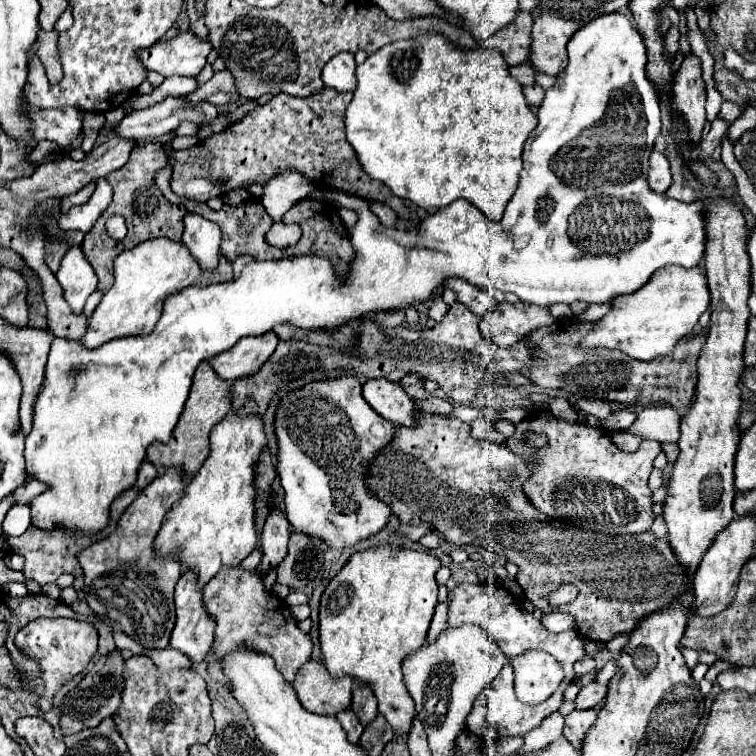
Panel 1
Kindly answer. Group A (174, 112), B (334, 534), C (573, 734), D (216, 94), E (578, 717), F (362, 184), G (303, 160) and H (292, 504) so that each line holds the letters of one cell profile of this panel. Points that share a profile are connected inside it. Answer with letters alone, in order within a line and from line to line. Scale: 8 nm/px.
A
B H
C E
D
F G

